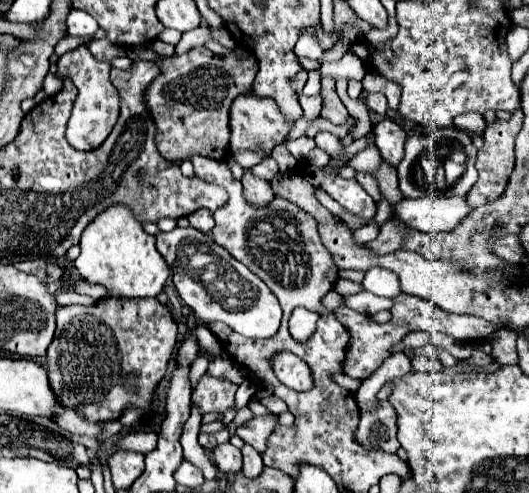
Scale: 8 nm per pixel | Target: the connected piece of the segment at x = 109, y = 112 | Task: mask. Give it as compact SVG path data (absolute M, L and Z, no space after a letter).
M82 45L58 59L56 75L60 79L70 79L72 83L76 83L78 89L76 103L68 121L68 131L66 131L68 143L80 151L98 149L104 143L104 139L110 135L120 109L118 89L110 83L110 65L94 59L92 53L86 49L86 45Z

